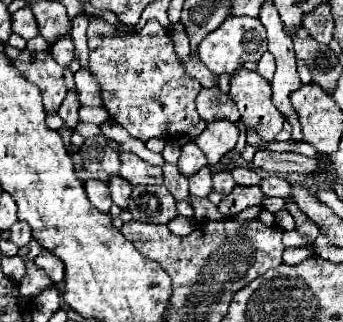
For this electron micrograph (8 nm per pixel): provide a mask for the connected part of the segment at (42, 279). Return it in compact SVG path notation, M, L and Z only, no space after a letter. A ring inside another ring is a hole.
M24 259L24 265L26 265L26 275L20 281L20 295L36 297L42 289L52 287L48 275L44 275L44 271L32 259Z

